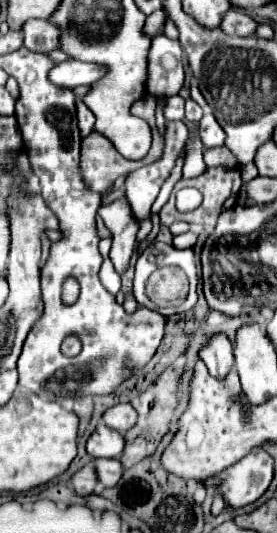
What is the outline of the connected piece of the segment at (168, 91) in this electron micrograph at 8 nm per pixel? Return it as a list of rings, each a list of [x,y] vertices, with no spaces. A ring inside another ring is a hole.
[[[158,33],[152,37],[148,51],[148,81],[150,95],[176,95],[184,83],[182,47],[178,41]]]

